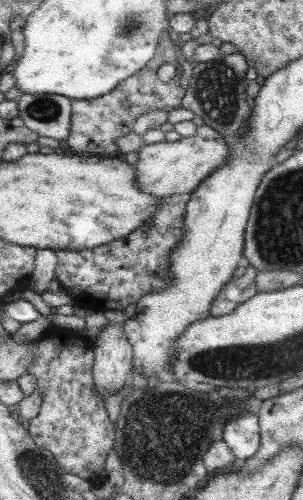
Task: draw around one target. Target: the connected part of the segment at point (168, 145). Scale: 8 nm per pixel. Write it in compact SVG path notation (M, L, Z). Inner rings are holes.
M210 126L197 127L195 135L181 137L175 142L165 140L154 145L143 144L138 150L138 161L135 164L138 180L136 186L154 198L163 199L175 194L193 193L209 177L209 174L227 164L229 145L225 137Z

